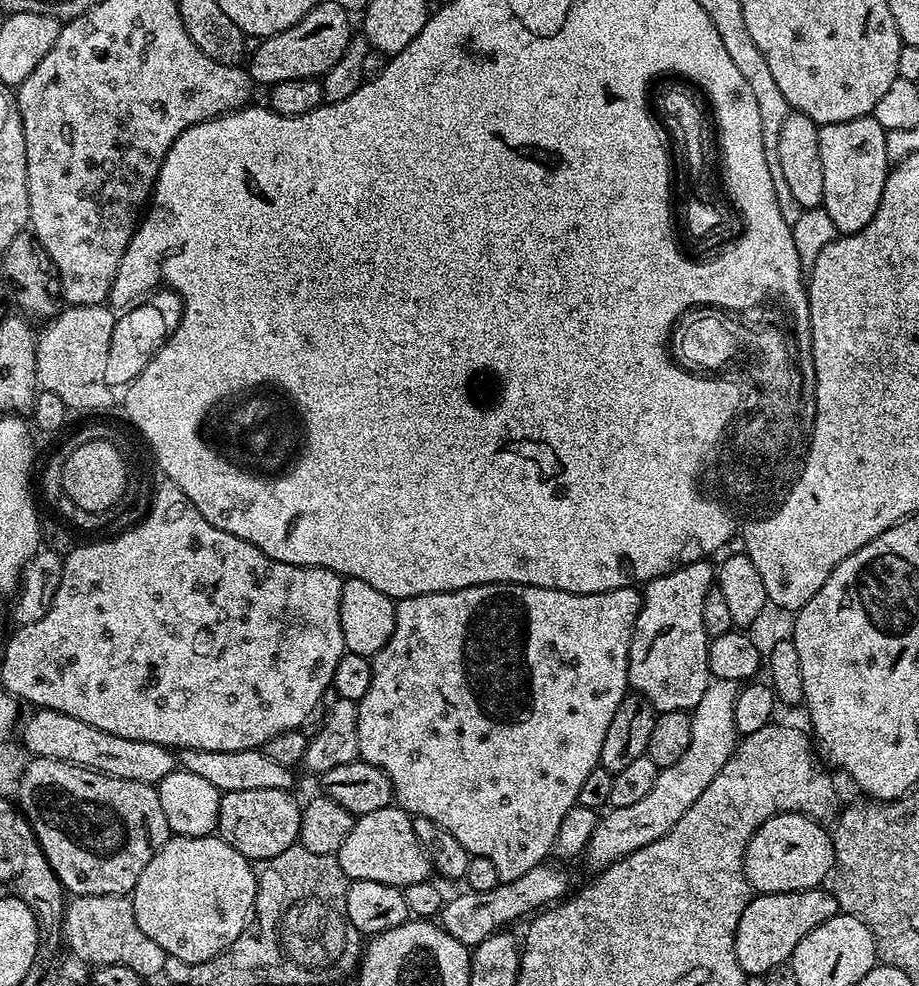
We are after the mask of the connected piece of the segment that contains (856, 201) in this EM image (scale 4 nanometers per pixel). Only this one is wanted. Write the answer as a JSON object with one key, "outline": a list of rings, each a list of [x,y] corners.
{"outline":[[[875,115],[863,116],[862,118],[854,118],[850,122],[834,122],[833,124],[819,125],[820,133],[818,134],[818,146],[820,147],[820,157],[822,158],[822,186],[824,187],[824,202],[822,207],[825,213],[830,216],[837,233],[847,234],[862,230],[862,226],[866,226],[870,222],[870,218],[874,218],[874,214],[878,210],[878,202],[882,202],[882,190],[886,186],[886,178],[890,171],[890,161],[886,154],[886,132],[884,127],[880,125]]]}

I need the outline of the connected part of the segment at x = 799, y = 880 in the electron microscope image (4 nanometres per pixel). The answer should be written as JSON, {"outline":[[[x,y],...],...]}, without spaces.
{"outline":[[[783,812],[781,816],[772,816],[750,838],[744,855],[744,873],[749,884],[757,893],[766,892],[801,892],[807,888],[818,888],[824,879],[833,875],[836,866],[834,846],[829,829],[821,821],[811,820],[798,812]]]}

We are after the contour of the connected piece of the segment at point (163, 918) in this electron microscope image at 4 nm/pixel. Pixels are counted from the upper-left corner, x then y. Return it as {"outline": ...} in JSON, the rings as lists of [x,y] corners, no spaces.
{"outline":[[[173,835],[146,862],[146,870],[132,888],[130,899],[134,918],[142,934],[150,942],[162,946],[165,957],[182,958],[182,962],[197,964],[214,958],[226,951],[244,933],[256,907],[257,873],[252,873],[253,861],[247,860],[234,846],[221,840],[219,835],[177,836]]]}

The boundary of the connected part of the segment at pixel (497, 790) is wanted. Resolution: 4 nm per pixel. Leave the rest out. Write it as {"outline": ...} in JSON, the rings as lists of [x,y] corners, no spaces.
{"outline":[[[479,584],[453,592],[431,592],[430,594],[407,596],[405,600],[396,600],[395,605],[394,634],[390,634],[390,642],[386,642],[386,646],[382,646],[382,650],[378,650],[375,656],[371,657],[370,690],[366,690],[366,694],[356,706],[358,710],[359,759],[365,760],[367,764],[378,766],[385,772],[392,783],[395,803],[403,808],[409,816],[413,818],[421,816],[422,818],[430,818],[430,822],[438,822],[438,826],[442,826],[450,834],[454,834],[454,838],[458,838],[458,842],[462,842],[462,846],[469,854],[490,858],[490,862],[494,862],[494,870],[498,870],[498,878],[501,882],[522,878],[522,874],[526,874],[526,870],[534,870],[534,866],[545,863],[553,855],[562,822],[568,811],[577,807],[576,799],[578,798],[578,790],[582,790],[582,781],[590,775],[590,770],[597,768],[600,763],[602,741],[606,739],[606,730],[610,730],[614,710],[618,710],[622,698],[627,696],[630,691],[628,686],[628,651],[632,641],[632,628],[636,625],[636,616],[640,612],[640,607],[644,605],[641,589],[633,586],[631,588],[615,588],[609,592],[595,592],[594,594],[570,594],[566,590],[539,588],[529,584]]]}

